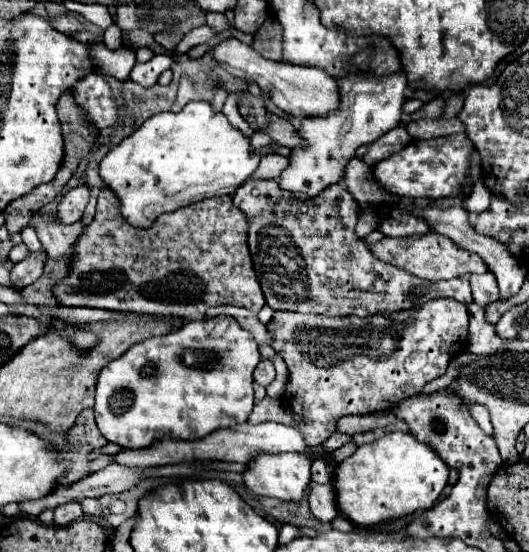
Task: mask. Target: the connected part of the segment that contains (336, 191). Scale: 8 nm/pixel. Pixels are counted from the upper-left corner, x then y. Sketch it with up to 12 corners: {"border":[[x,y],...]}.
{"border":[[339,183],[233,195],[275,311],[373,315],[453,297],[371,255]]}

